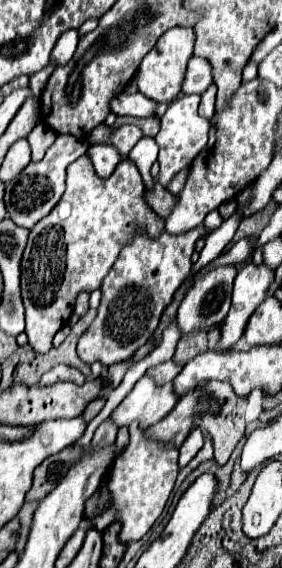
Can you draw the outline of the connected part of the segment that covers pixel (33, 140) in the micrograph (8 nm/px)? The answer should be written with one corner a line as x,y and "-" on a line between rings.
43,123
33,127
33,131
27,135
27,141
29,141
29,147
31,147
31,163
41,161
43,153
53,145
55,137
57,135
51,129
47,129

